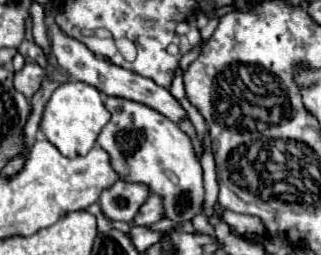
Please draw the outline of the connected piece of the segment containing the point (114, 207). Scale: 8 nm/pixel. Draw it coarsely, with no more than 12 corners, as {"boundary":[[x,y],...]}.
{"boundary":[[119,179],[101,193],[109,219],[131,223],[149,191]]}

